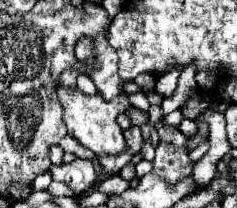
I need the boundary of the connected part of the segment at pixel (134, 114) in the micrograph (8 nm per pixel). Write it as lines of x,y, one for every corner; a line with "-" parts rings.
137,107
127,109
125,115
131,119
131,125
137,125
137,127
141,127
141,125
145,125
145,123
149,121
149,113
147,113
147,111
141,111
141,109
137,109

